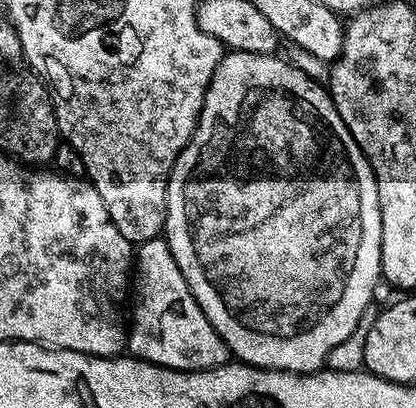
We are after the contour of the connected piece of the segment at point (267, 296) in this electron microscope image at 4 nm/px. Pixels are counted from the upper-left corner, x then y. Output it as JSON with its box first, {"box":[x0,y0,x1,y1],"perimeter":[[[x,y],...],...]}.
{"box":[163,51,381,375],"perimeter":[[[229,51],[222,54],[221,64],[215,69],[213,80],[203,101],[201,116],[195,133],[181,150],[173,169],[169,173],[167,185],[167,213],[163,238],[175,257],[175,265],[183,273],[199,309],[211,321],[215,333],[229,346],[234,360],[252,367],[262,367],[268,371],[294,371],[297,375],[310,375],[326,366],[331,349],[359,325],[363,309],[374,302],[373,294],[381,277],[381,210],[377,178],[359,145],[351,137],[347,125],[339,117],[328,90],[313,79],[308,79],[297,67],[292,67],[285,59],[277,59],[276,54],[256,55],[246,51]]]}

